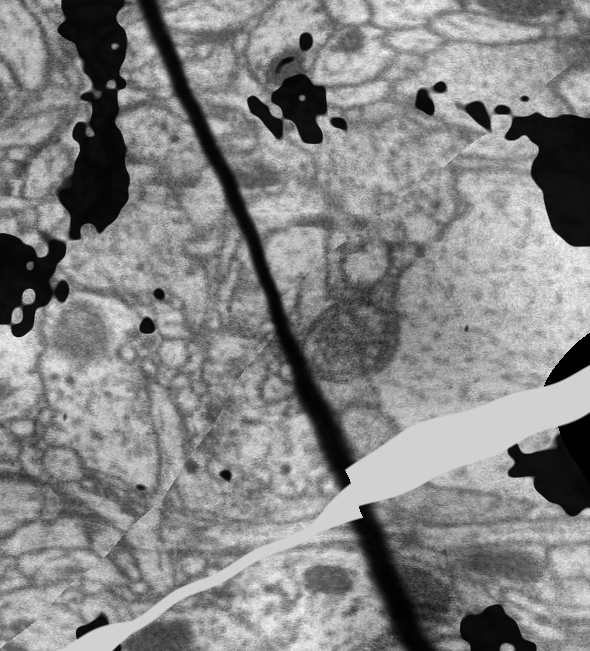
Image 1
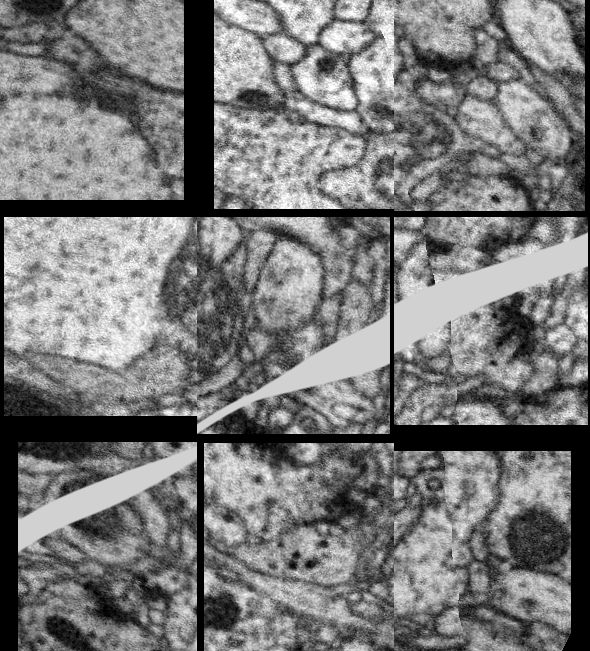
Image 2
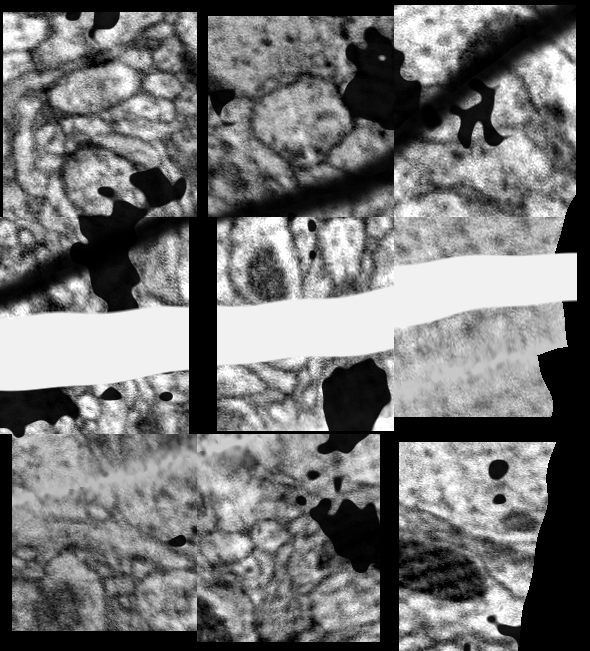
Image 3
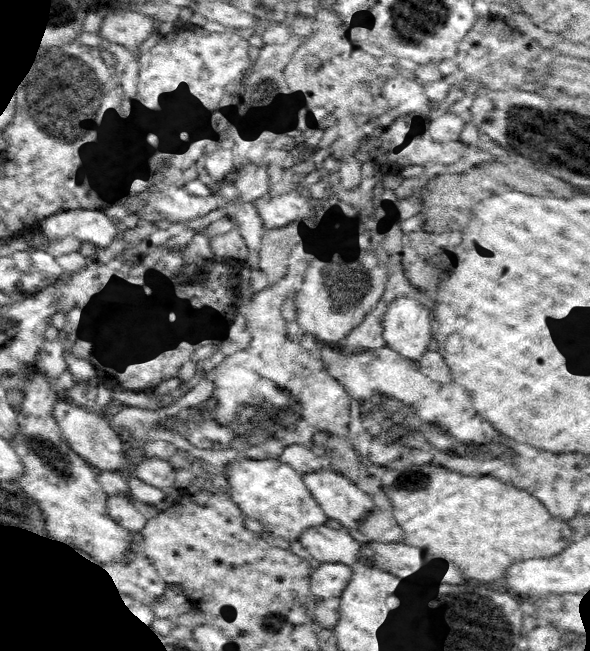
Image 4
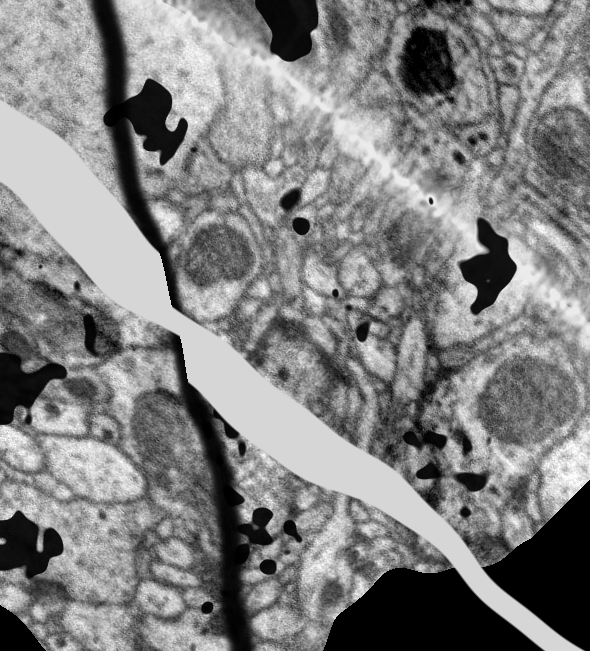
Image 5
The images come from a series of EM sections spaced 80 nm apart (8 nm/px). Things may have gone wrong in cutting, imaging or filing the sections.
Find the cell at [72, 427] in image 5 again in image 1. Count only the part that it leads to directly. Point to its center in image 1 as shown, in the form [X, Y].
[351, 53]

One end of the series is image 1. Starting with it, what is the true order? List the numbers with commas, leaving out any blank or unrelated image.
1, 2, 3, 4, 5

